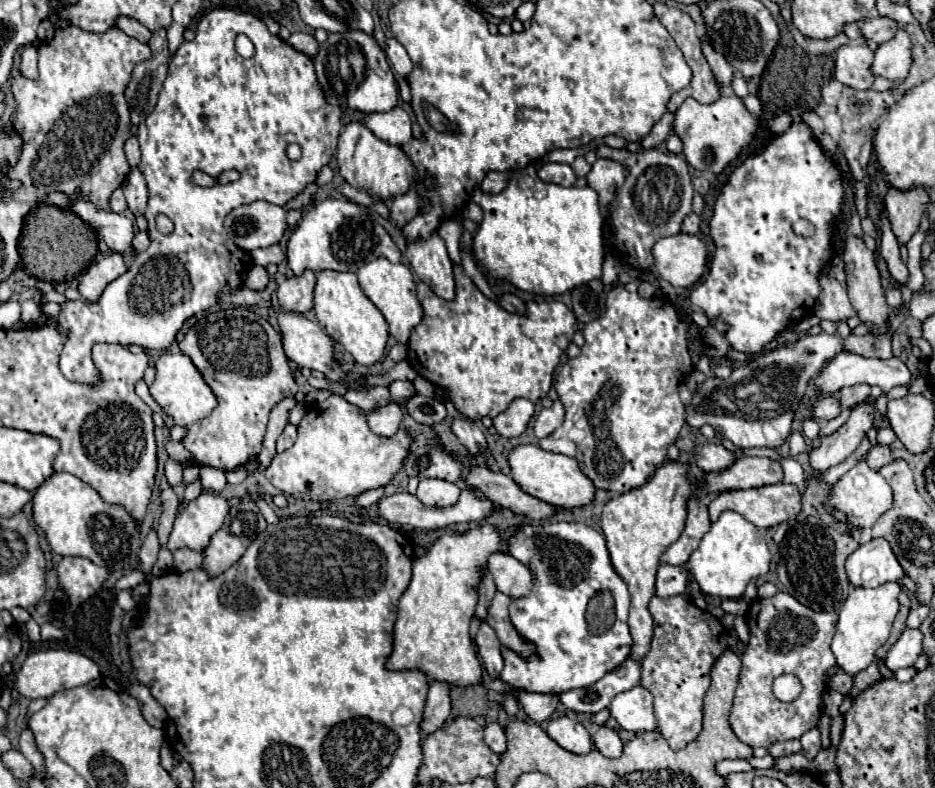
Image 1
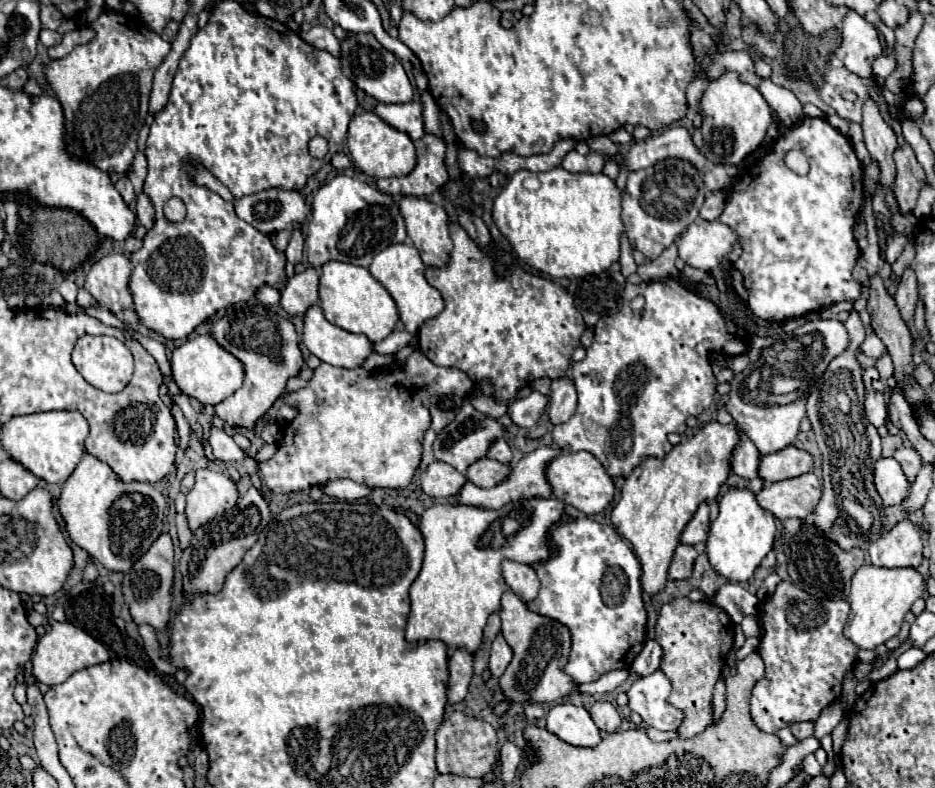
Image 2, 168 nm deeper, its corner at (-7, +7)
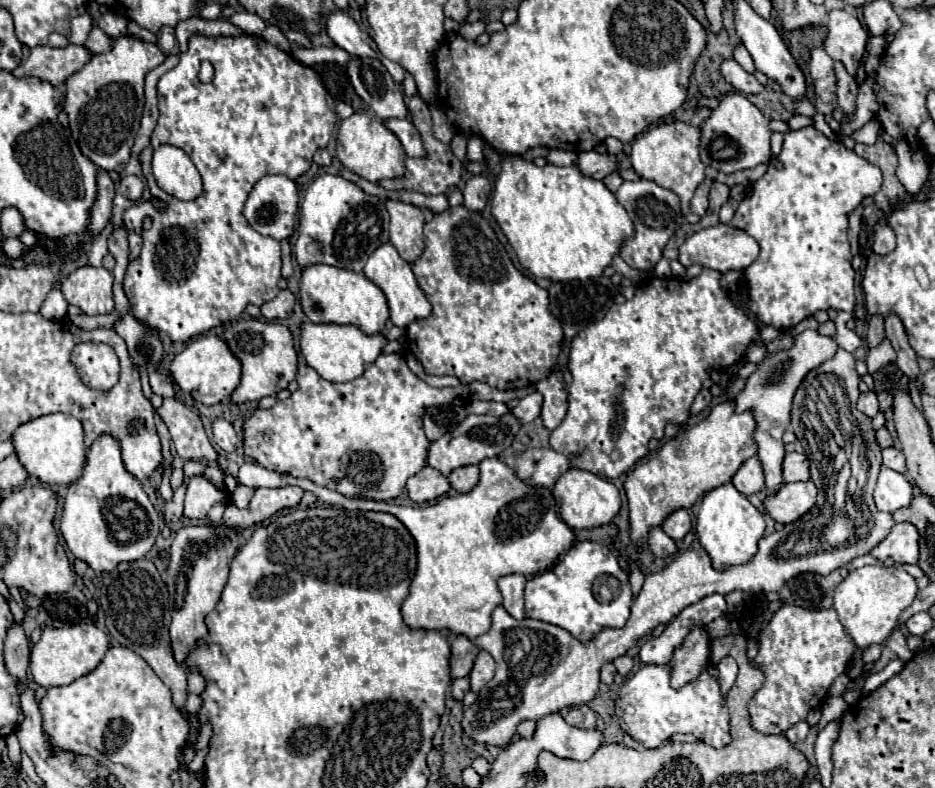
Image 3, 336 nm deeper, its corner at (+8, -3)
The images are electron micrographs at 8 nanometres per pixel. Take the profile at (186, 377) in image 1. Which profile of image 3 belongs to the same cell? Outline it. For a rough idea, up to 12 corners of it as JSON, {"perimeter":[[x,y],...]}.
{"perimeter":[[222,336],[188,342],[170,374],[212,406],[240,384],[240,360]]}

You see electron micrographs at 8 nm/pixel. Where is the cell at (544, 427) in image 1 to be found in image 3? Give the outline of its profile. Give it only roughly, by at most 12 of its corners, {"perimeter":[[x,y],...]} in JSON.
{"perimeter":[[556,374],[536,382],[544,396],[544,426],[554,430],[568,410],[566,386]]}

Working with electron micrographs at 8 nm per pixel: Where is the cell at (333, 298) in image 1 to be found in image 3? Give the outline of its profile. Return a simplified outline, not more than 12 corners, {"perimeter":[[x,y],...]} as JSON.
{"perimeter":[[312,264],[300,304],[316,324],[384,330],[384,292],[362,272]]}

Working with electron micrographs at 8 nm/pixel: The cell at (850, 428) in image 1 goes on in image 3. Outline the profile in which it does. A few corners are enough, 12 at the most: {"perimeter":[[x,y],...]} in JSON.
{"perimeter":[[876,392],[860,394],[858,410],[874,418],[878,414]]}

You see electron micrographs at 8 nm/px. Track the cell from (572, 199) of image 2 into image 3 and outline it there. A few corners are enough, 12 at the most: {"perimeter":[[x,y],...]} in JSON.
{"perimeter":[[508,156],[492,216],[538,278],[602,274],[634,236],[576,164]]}

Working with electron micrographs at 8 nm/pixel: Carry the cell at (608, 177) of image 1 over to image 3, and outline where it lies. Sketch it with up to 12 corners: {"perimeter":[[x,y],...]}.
{"perimeter":[[652,126],[632,142],[636,174],[678,194],[684,214],[706,166],[700,126]]}

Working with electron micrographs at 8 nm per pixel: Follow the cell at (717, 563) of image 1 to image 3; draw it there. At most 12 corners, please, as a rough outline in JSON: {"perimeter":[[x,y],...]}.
{"perimeter":[[732,482],[706,492],[696,532],[714,568],[748,562],[764,514]]}

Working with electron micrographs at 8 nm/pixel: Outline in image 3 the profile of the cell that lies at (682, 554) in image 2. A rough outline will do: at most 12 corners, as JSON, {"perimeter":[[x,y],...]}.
{"perimeter":[[660,526],[650,528],[648,546],[658,558],[672,556],[676,542]]}

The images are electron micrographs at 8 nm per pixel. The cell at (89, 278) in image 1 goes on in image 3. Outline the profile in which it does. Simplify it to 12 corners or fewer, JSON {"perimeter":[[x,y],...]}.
{"perimeter":[[82,266],[60,280],[66,302],[86,314],[114,310],[112,274]]}

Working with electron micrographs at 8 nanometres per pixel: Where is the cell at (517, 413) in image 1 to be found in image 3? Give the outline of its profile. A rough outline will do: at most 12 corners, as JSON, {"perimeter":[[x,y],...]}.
{"perimeter":[[534,390],[512,412],[522,424],[540,416],[542,394]]}

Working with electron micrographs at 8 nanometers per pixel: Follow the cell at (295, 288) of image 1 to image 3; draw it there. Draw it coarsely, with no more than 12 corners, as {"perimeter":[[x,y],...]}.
{"perimeter":[[280,290],[260,312],[266,320],[284,320],[292,314],[294,296]]}

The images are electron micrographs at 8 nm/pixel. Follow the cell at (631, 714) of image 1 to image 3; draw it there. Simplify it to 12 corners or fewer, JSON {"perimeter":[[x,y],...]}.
{"perimeter":[[670,664],[642,666],[616,700],[644,748],[672,734],[730,742],[726,696],[704,668],[676,690]]}

